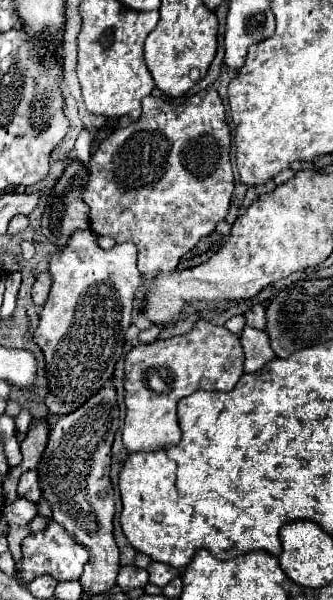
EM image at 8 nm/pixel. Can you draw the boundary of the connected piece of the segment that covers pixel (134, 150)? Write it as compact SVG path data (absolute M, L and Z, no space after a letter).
M205 89L183 103L161 103L161 97L145 97L143 113L137 121L121 117L117 129L99 145L89 163L89 183L83 201L89 205L89 227L95 235L109 235L115 243L133 241L139 249L139 271L175 271L179 259L195 243L215 231L215 225L229 211L235 177L231 169L231 129L225 107L215 89Z

